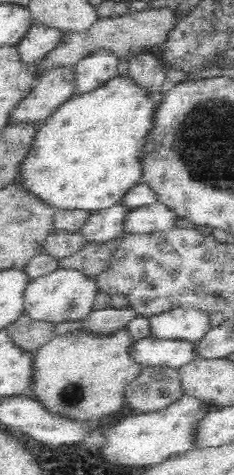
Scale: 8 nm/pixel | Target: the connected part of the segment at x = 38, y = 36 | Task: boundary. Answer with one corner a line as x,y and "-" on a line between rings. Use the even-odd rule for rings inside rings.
34,23
28,33
17,45
24,64
38,64
43,58
58,47
64,34
56,28

